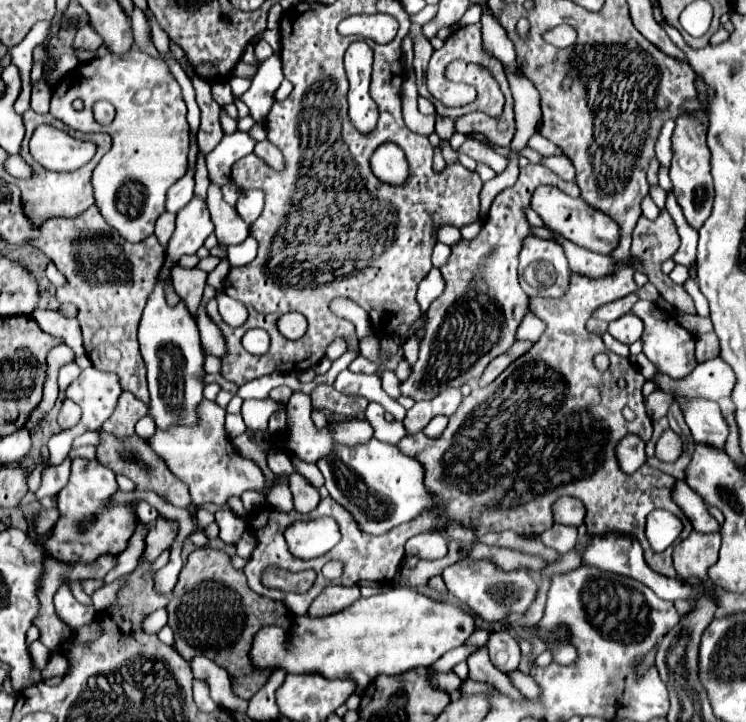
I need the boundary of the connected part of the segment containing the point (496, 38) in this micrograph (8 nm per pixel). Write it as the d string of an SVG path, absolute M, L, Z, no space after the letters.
M478 3L478 7L482 7L480 25L482 25L482 49L484 49L484 53L498 59L506 71L518 73L516 49L514 49L514 43L510 41L508 33L500 25L500 21L496 19L496 15L488 7L488 3Z

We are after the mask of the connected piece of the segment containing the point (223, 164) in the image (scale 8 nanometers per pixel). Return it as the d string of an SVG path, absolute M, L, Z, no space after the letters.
M236 131L232 135L224 135L220 145L206 155L206 167L208 167L210 181L220 187L226 185L230 181L228 173L230 173L232 163L238 157L252 153L254 145L256 145L256 141L248 133Z

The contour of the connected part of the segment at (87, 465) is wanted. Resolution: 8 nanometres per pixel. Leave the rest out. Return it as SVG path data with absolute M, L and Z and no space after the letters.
M75 458L72 461L72 473L70 473L66 487L60 489L60 493L56 495L60 519L54 523L52 533L46 537L46 541L42 545L44 553L68 567L74 567L76 563L94 563L102 555L120 555L128 547L128 539L134 533L136 511L130 503L114 503L112 497L116 491L118 491L118 483L116 483L114 471L110 471L108 467L104 467L95 459Z

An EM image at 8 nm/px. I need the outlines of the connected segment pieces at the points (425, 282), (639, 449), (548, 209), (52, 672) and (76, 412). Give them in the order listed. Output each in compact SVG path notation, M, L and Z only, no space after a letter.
M432 269L432 271L420 281L420 285L418 285L418 303L420 303L422 311L426 311L428 305L430 305L438 295L442 295L444 285L446 285L446 283L444 283L444 277L442 277L442 273L440 273L438 269Z
M628 435L620 441L618 449L616 449L616 459L620 463L620 467L624 469L624 473L634 473L638 467L642 467L646 463L646 453L644 453L644 441L638 435Z
M544 185L544 187L538 187L534 191L530 205L542 217L542 221L546 223L548 229L560 233L564 239L568 239L568 241L572 241L584 249L590 249L590 251L596 251L602 255L610 255L620 243L620 225L614 219L610 219L608 215L604 215L602 211L590 207L580 197L572 199L564 191Z
M52 655L46 669L42 671L42 679L50 679L50 677L62 677L64 673L68 673L70 669L70 661L66 659L66 655Z
M64 399L62 409L58 413L58 425L60 429L70 429L74 427L82 417L82 409L72 401L72 399Z

